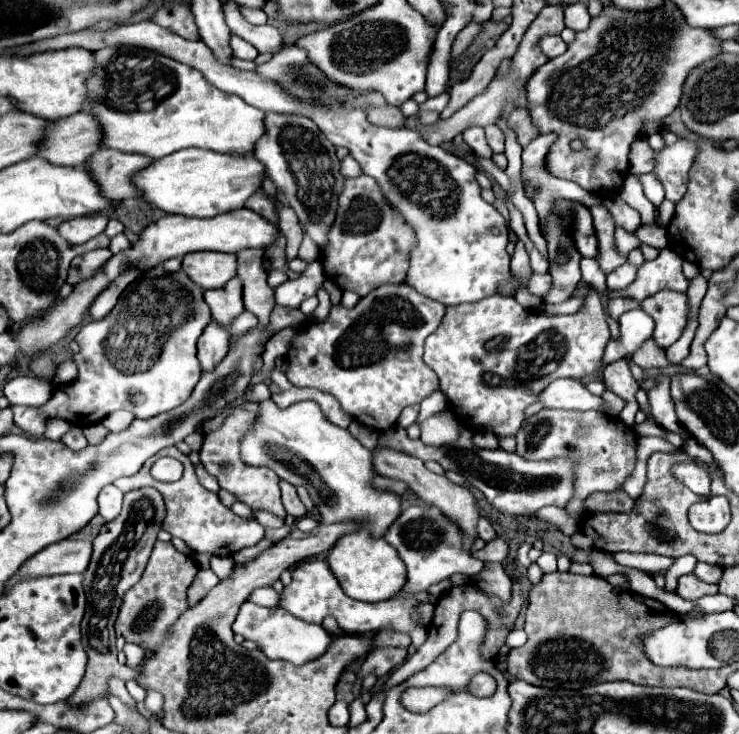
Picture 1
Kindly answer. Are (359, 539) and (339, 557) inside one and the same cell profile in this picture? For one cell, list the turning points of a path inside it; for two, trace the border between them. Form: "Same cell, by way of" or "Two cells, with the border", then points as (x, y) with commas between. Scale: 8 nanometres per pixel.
Same cell, by way of (350, 549)

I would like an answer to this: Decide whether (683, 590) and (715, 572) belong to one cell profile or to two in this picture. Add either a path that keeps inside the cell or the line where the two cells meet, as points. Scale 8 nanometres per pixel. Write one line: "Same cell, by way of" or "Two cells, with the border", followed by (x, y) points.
Two cells, with the border (693, 573), (700, 580), (706, 582), (707, 584), (718, 585)

